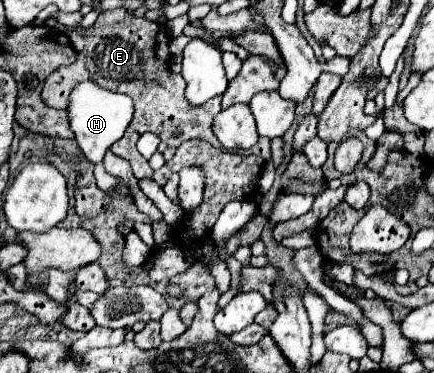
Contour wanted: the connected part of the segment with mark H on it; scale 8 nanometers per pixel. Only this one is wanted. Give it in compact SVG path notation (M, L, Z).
M84 81L84 83L74 87L74 91L70 95L68 113L70 113L70 129L74 131L82 153L86 155L88 161L100 163L106 149L114 141L118 141L120 135L124 135L126 127L130 125L134 105L132 105L132 99L128 95L112 93L112 91L106 91L98 85L94 85L92 81Z

